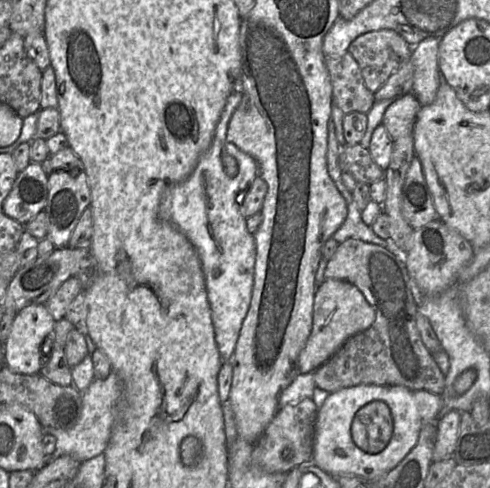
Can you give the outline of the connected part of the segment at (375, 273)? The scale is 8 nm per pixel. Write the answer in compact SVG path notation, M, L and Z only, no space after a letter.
M349 238L340 243L328 260L326 279L338 279L355 285L375 311L373 324L351 337L322 366L313 372L316 387L333 393L357 385L403 386L410 390L441 395L445 375L426 348L416 326L417 303L402 255L395 250Z

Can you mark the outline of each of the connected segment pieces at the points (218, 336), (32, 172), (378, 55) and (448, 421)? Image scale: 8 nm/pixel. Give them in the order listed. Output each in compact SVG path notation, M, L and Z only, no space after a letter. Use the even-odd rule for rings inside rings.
M235 79L210 147L201 155L196 167L184 181L165 189L159 204L160 217L181 231L197 251L205 276L215 340L223 362L231 360L233 356L250 307L256 258L254 235L247 230L247 218L242 215L240 207L246 191L258 175L258 165L252 156L227 139L228 124L241 97L241 80ZM223 153L237 161L238 171L235 176L225 172Z
M30 162L21 171L3 202L3 212L26 225L44 211L48 196L48 174L41 163Z
M378 30L358 36L351 42L348 52L356 60L366 88L375 93L393 73L409 61L411 46L395 31Z
M452 410L437 421L432 462L442 461L453 456L459 434L460 417L460 412Z

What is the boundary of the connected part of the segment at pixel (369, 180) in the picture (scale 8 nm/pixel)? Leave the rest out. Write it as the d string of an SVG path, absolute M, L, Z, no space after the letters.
M360 143L343 147L338 161L341 172L350 174L356 182L370 186L384 178L385 171L377 166L368 149L363 148Z

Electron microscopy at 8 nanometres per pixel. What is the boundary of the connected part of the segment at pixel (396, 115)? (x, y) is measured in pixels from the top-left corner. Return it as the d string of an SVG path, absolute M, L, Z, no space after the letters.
M408 93L395 99L385 110L382 124L392 141L413 135L416 118L421 107L416 97Z

